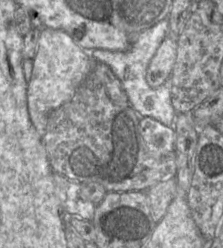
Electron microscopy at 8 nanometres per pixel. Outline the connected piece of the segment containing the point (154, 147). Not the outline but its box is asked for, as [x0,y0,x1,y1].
[139,117,174,157]

